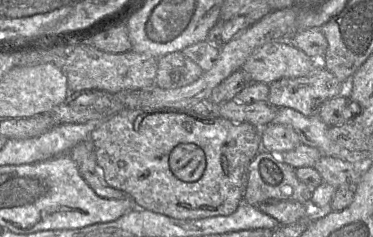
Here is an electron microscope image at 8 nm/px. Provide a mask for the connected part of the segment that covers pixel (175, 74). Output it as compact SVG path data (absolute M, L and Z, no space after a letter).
M182 52L168 53L158 58L155 86L177 89L187 86L203 75L201 67Z

